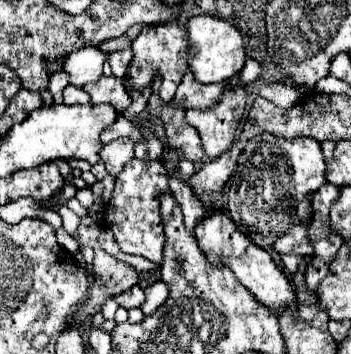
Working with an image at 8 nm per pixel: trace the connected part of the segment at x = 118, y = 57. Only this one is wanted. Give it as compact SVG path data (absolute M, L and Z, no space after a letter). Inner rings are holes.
M127 48L127 50L121 50L121 52L113 52L109 54L109 64L111 64L111 70L113 70L113 76L117 78L123 78L123 74L127 74L127 66L133 58L133 52Z

